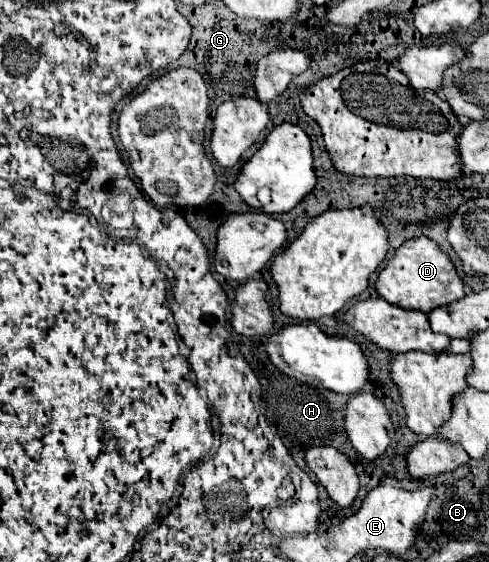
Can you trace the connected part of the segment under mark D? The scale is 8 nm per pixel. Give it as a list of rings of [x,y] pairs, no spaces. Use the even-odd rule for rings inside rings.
[[[427,237],[411,239],[409,243],[403,243],[403,247],[397,249],[395,257],[389,259],[387,267],[379,273],[375,289],[383,299],[387,299],[393,305],[405,309],[419,309],[423,313],[429,313],[437,307],[449,305],[465,297],[465,283],[457,275],[451,257]]]

